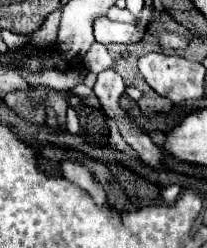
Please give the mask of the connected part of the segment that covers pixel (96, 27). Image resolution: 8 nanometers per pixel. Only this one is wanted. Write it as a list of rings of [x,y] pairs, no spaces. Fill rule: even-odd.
[[[97,17],[93,21],[93,33],[95,33],[95,41],[103,45],[109,43],[131,45],[143,39],[143,31],[137,31],[133,23],[117,23],[107,17]]]

